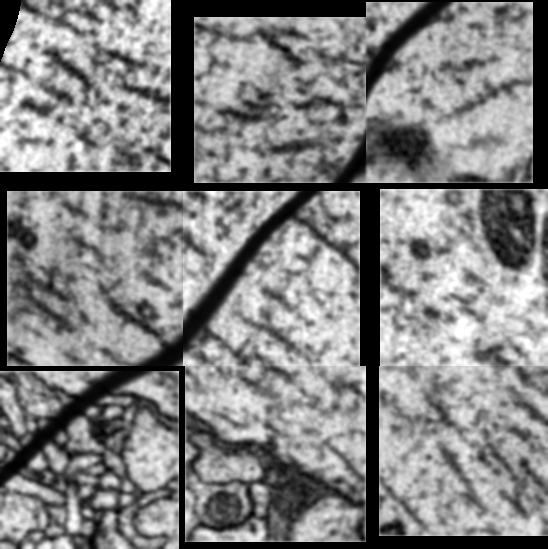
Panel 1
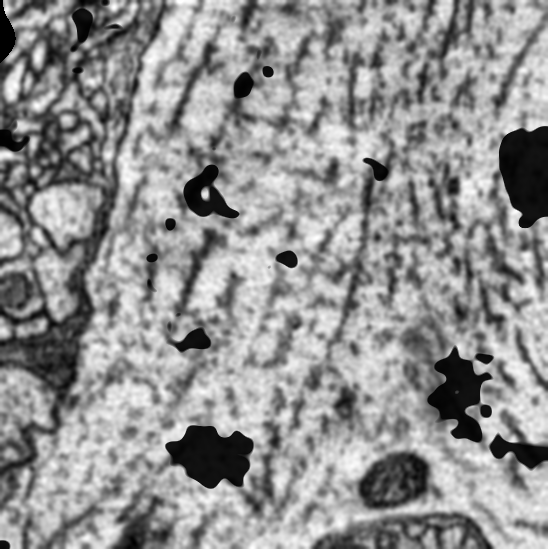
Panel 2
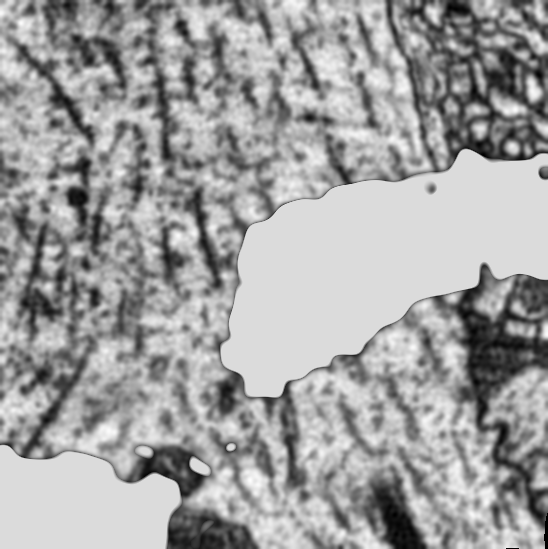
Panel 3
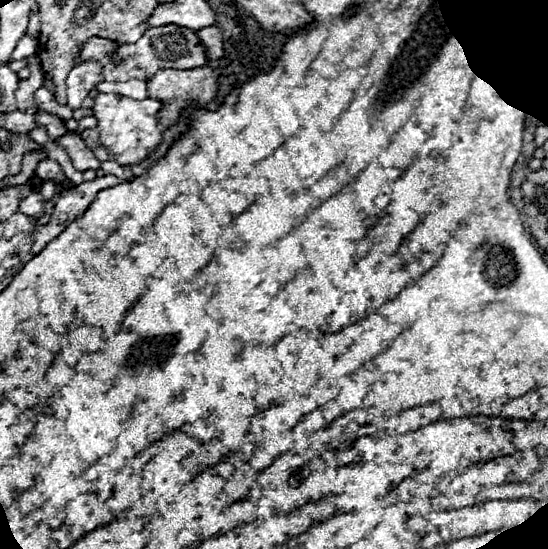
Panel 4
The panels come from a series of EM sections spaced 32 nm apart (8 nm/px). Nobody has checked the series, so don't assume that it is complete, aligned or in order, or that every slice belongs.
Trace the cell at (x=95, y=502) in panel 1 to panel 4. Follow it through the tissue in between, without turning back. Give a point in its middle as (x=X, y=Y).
(x=82, y=78)

